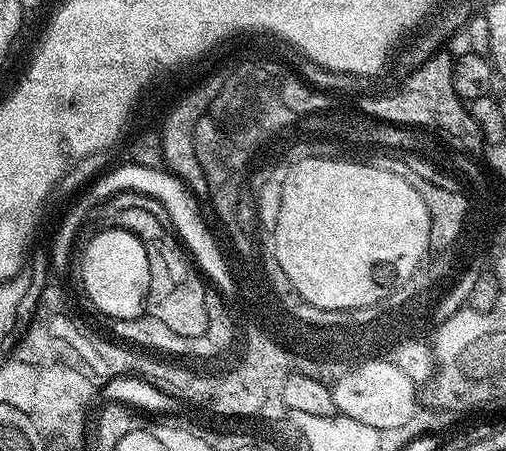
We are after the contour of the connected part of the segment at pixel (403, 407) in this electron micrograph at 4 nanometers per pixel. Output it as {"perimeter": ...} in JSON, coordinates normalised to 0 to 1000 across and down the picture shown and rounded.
{"perimeter":[[[767,809],[700,820],[656,851],[654,860],[660,898],[674,920],[717,933],[717,942],[733,942],[757,960],[769,960],[783,947],[800,951],[826,900],[826,851],[800,838],[794,823],[777,823],[777,814]]]}

